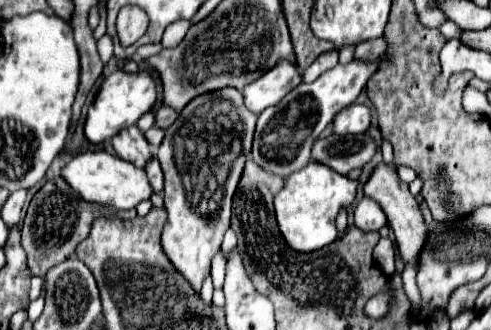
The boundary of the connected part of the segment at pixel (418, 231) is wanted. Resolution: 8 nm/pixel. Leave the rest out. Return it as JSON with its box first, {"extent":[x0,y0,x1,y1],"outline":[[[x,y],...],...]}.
{"extent":[364,164,428,266],"outline":[[[378,164],[376,166],[376,172],[372,172],[370,180],[366,182],[364,186],[364,192],[368,198],[376,200],[382,210],[386,212],[388,216],[388,224],[390,228],[394,230],[394,236],[396,236],[396,244],[398,244],[398,250],[400,250],[400,256],[406,264],[412,264],[412,266],[418,266],[418,258],[420,258],[420,252],[424,250],[424,244],[428,240],[428,226],[424,224],[424,218],[422,218],[422,212],[420,212],[420,204],[418,200],[410,194],[408,190],[408,184],[400,182],[398,174],[396,174],[396,168],[390,164]]]}

